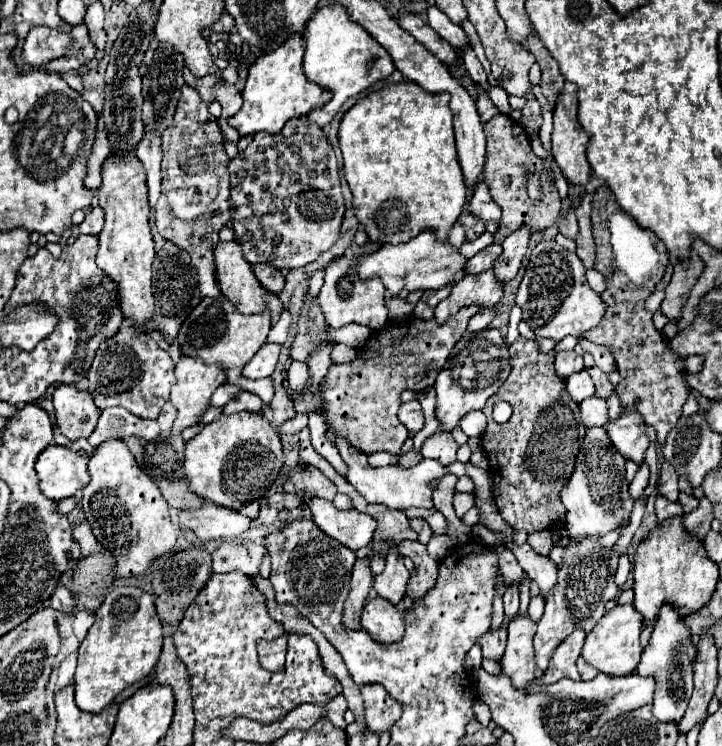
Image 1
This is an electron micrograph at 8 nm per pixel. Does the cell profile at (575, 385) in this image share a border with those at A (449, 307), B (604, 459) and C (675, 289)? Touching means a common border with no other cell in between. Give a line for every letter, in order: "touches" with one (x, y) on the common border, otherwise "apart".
A: apart
B: apart
C: apart

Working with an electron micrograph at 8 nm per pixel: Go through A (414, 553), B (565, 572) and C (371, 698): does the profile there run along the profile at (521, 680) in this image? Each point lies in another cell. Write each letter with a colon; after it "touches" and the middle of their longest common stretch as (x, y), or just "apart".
A: apart
B: touches (533, 648)
C: apart

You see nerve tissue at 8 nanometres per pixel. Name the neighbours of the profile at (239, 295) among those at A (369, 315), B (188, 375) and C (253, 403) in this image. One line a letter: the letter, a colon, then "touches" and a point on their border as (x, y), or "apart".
A: apart
B: apart
C: apart

